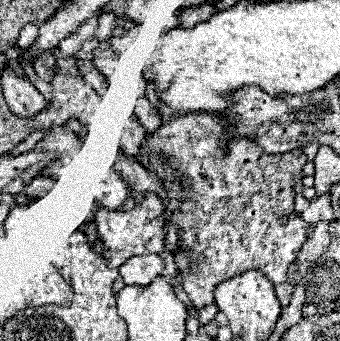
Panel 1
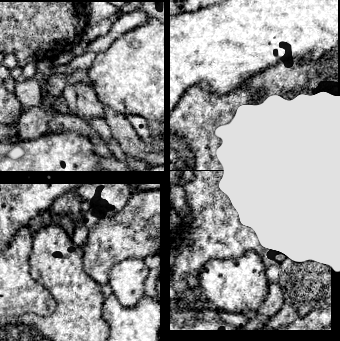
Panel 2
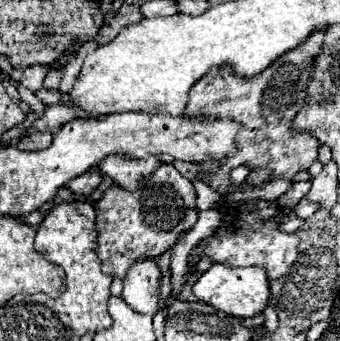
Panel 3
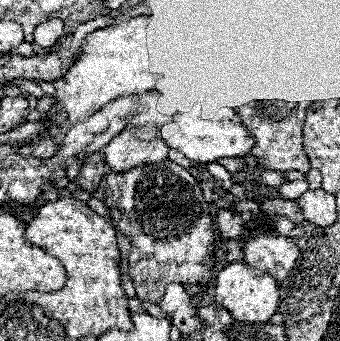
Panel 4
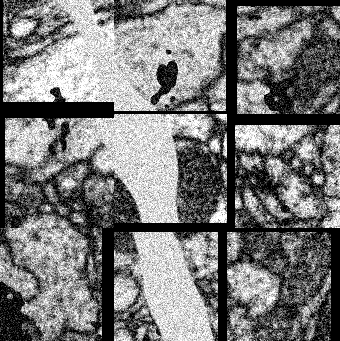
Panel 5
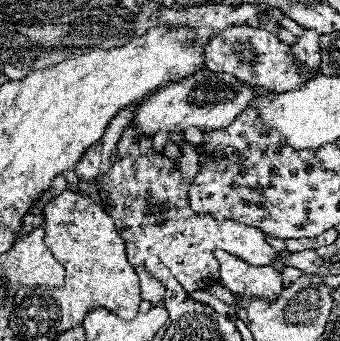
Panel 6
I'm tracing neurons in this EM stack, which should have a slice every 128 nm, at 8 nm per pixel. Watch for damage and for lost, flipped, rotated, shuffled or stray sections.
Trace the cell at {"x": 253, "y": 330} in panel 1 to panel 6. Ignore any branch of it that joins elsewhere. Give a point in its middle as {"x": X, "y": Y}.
{"x": 264, "y": 283}

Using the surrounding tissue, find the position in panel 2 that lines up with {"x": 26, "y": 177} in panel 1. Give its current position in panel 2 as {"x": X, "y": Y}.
{"x": 38, "y": 196}

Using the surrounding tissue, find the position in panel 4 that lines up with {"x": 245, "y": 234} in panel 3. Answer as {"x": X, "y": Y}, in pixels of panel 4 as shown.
{"x": 254, "y": 232}

